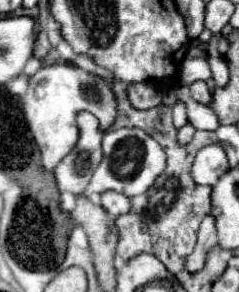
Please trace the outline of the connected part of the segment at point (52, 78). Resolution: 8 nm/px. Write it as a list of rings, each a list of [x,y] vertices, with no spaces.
[[[53,64],[53,66],[41,68],[31,78],[27,94],[23,98],[23,114],[27,120],[29,132],[33,134],[35,142],[41,150],[43,166],[47,170],[53,170],[59,164],[59,160],[63,160],[63,156],[67,156],[67,152],[71,152],[71,148],[75,146],[75,140],[79,140],[79,128],[75,122],[75,116],[81,110],[95,114],[99,118],[103,130],[107,130],[113,124],[117,110],[115,110],[115,100],[113,100],[111,88],[105,82],[103,74],[87,72],[81,66]]]

